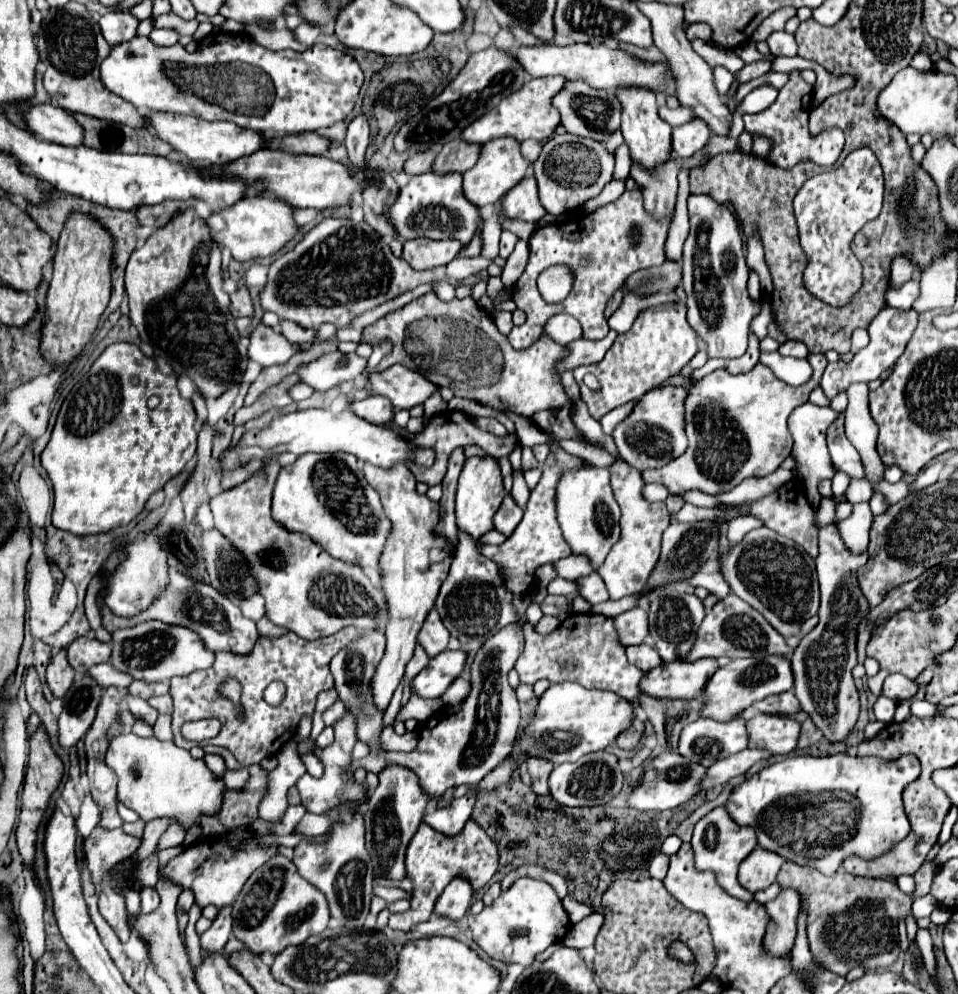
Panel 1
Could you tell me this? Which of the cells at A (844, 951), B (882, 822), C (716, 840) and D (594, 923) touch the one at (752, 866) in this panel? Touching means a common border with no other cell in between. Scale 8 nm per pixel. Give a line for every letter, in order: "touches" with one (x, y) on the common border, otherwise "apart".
A: touches (779, 870)
B: touches (772, 851)
C: touches (738, 870)
D: apart

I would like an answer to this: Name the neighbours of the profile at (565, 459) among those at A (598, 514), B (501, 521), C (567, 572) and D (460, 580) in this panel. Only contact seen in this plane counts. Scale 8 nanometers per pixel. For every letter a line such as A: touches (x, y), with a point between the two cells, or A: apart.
A: touches (557, 510)
B: touches (518, 524)
C: touches (562, 558)
D: touches (497, 566)

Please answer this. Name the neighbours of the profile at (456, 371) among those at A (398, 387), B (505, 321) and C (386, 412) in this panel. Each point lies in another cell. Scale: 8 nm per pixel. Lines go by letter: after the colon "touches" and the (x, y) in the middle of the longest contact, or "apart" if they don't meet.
A: touches (409, 368)
B: touches (496, 326)
C: apart

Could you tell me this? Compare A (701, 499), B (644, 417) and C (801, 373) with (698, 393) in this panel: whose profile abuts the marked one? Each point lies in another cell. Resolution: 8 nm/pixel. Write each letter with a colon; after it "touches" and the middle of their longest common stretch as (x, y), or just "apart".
A: touches (693, 488)
B: touches (684, 435)
C: touches (783, 380)

